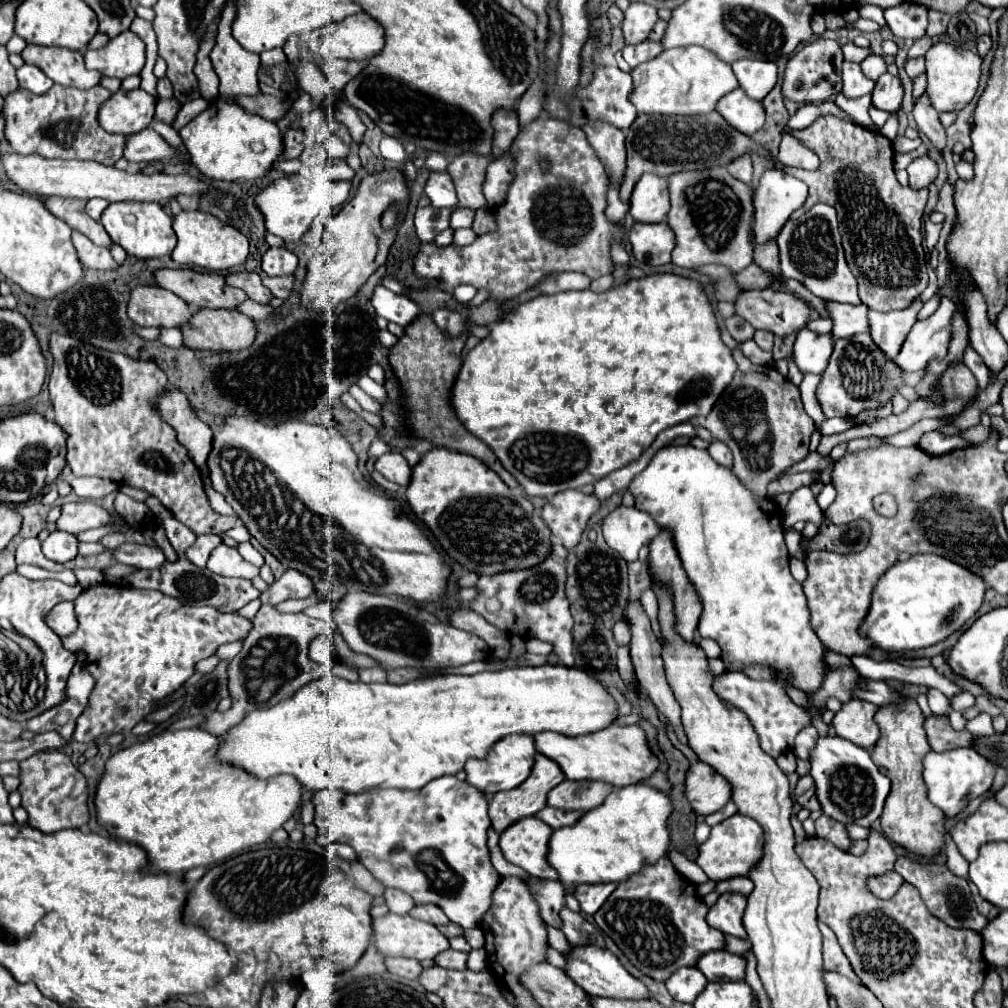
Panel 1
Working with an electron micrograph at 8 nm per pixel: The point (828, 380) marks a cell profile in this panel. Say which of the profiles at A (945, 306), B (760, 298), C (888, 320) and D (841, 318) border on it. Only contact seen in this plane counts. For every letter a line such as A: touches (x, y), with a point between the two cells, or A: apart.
A: touches (896, 367)
B: apart
C: touches (879, 348)
D: touches (852, 335)

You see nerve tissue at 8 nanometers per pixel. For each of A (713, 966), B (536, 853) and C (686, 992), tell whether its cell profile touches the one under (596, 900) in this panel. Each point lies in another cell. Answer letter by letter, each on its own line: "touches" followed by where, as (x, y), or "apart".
A: apart
B: apart
C: apart

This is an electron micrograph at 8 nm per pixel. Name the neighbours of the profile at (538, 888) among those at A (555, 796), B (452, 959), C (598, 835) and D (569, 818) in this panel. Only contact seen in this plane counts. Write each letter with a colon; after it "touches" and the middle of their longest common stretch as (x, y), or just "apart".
A: apart
B: apart
C: touches (563, 884)
D: apart

